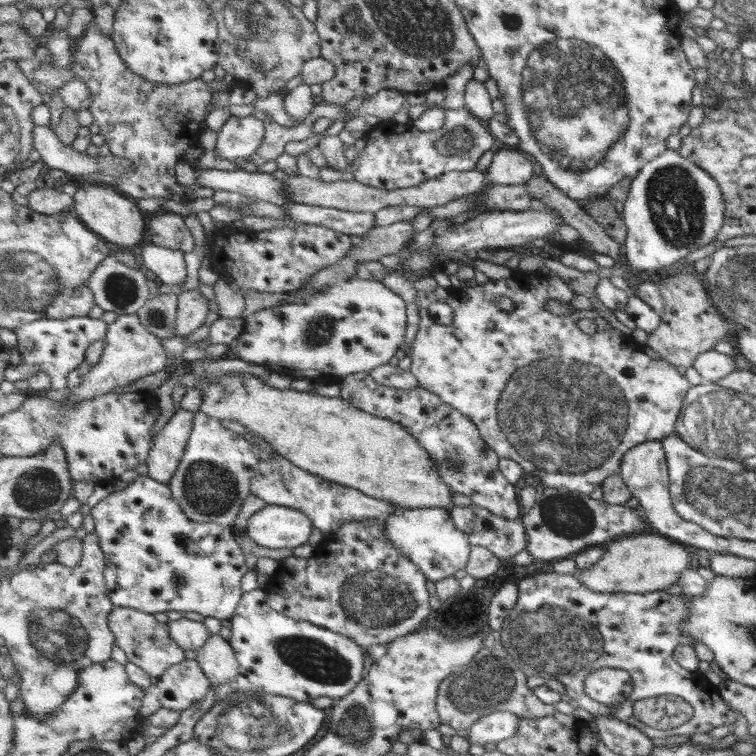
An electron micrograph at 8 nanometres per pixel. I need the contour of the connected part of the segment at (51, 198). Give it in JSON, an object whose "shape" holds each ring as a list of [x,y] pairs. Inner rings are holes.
{"shape":[[[39,183],[28,198],[28,206],[41,214],[57,215],[68,212],[69,208],[75,206],[75,196],[59,189],[59,185],[55,188],[47,188]]]}

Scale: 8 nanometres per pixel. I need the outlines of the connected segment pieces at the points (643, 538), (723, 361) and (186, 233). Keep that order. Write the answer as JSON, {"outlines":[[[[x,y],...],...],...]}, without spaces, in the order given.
{"outlines":[[[[646,533],[638,536],[623,537],[614,542],[605,557],[594,568],[578,570],[576,576],[590,590],[602,593],[646,594],[664,591],[680,581],[681,574],[695,568],[696,557],[688,546],[676,543],[664,536]]],[[[714,349],[700,352],[696,361],[694,361],[693,367],[702,377],[703,382],[707,384],[716,384],[736,369],[734,358],[716,352]]],[[[155,212],[148,218],[153,243],[185,253],[195,253],[196,236],[192,234],[186,217],[174,212]]]]}

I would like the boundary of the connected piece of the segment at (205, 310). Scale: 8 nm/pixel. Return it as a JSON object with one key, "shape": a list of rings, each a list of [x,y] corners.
{"shape":[[[194,289],[182,292],[179,302],[175,336],[188,337],[206,324],[206,318],[211,312],[208,299],[198,289]]]}

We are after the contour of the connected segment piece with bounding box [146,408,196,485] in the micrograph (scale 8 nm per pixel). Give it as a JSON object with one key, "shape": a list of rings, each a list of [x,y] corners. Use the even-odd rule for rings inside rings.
{"shape":[[[179,408],[169,423],[155,436],[154,450],[146,462],[149,475],[158,482],[170,484],[184,459],[192,437],[196,412]]]}

